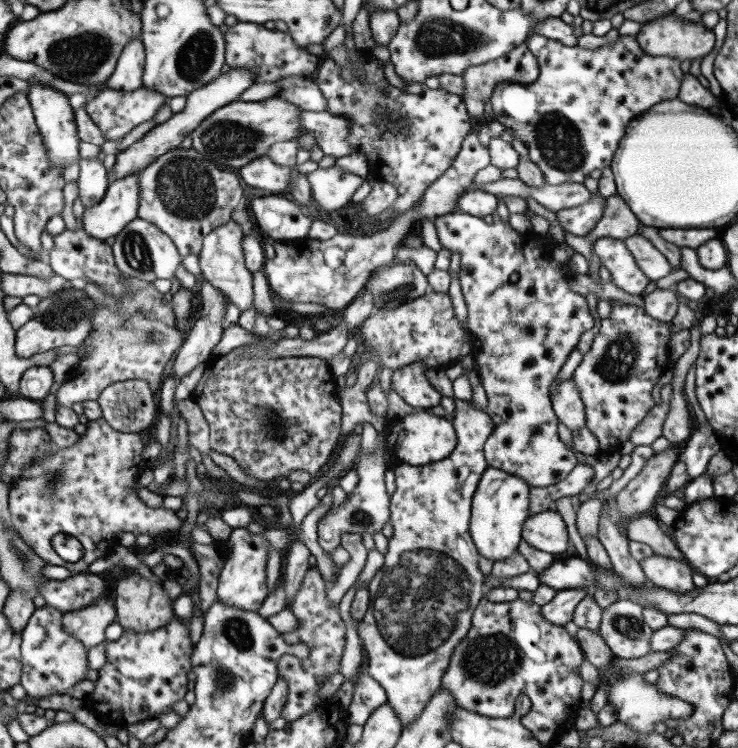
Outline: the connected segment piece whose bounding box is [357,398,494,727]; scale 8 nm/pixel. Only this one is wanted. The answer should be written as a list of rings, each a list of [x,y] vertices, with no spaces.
[[[455,398],[455,401],[456,410],[453,413],[454,420],[451,421],[457,435],[457,445],[454,451],[447,458],[444,458],[444,461],[429,463],[423,466],[398,464],[394,467],[395,490],[391,494],[390,501],[390,521],[394,527],[394,532],[393,536],[388,539],[388,553],[385,555],[383,567],[376,573],[370,583],[367,584],[370,593],[370,606],[368,606],[365,617],[358,621],[357,626],[362,645],[367,650],[368,675],[382,685],[387,694],[387,702],[391,704],[403,727],[414,722],[422,714],[432,695],[440,688],[442,684],[441,679],[444,677],[450,664],[450,657],[453,655],[452,651],[461,641],[461,638],[464,638],[464,635],[470,630],[471,618],[473,617],[475,608],[485,596],[485,593],[482,592],[485,576],[478,569],[478,558],[480,558],[480,555],[476,545],[472,541],[469,523],[474,493],[476,492],[480,478],[482,478],[482,474],[484,474],[484,470],[489,466],[485,460],[483,449],[484,444],[492,434],[492,430],[494,430],[494,422],[484,410],[474,410],[470,406],[470,401],[458,400],[458,398]]]

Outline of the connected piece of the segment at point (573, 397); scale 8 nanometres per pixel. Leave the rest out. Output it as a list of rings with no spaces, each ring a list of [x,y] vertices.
[[[572,377],[558,383],[558,390],[552,394],[551,406],[558,421],[572,432],[586,427],[584,402]]]

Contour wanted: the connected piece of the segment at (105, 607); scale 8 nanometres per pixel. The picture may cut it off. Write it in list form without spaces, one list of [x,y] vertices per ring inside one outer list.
[[[109,591],[94,604],[63,613],[61,621],[64,630],[83,642],[87,651],[107,641],[104,630],[117,620],[113,597],[113,592]]]

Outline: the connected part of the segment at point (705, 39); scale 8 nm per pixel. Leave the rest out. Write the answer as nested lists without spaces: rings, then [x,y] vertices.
[[[671,12],[666,16],[659,16],[642,24],[640,31],[635,36],[640,49],[646,55],[670,57],[678,59],[680,62],[684,60],[694,61],[697,58],[706,57],[715,46],[715,36],[712,29],[706,27],[702,21],[691,23],[686,19],[682,19],[682,17],[676,17],[676,15],[675,12]]]

